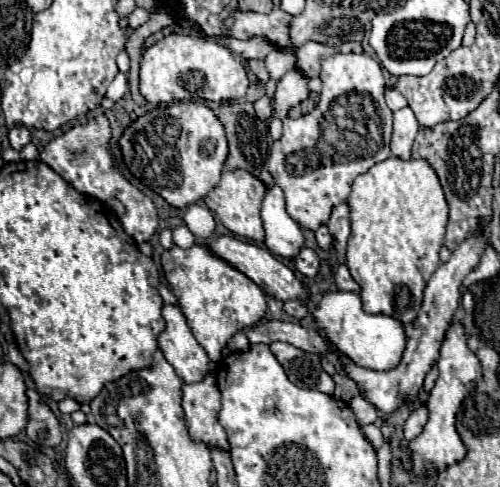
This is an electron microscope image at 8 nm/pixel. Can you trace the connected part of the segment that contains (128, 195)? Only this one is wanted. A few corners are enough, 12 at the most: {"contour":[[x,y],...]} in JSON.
{"contour":[[104,115],[76,125],[40,161],[82,195],[116,197],[124,231],[146,243],[154,203],[116,169]]}

